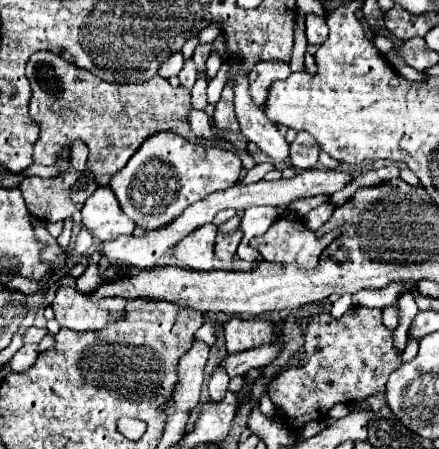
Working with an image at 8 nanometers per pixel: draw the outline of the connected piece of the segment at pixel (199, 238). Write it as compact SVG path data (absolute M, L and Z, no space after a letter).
M205 225L193 231L189 237L175 245L175 257L183 269L191 271L213 271L215 269L215 255L213 255L213 241L217 229L215 225Z

